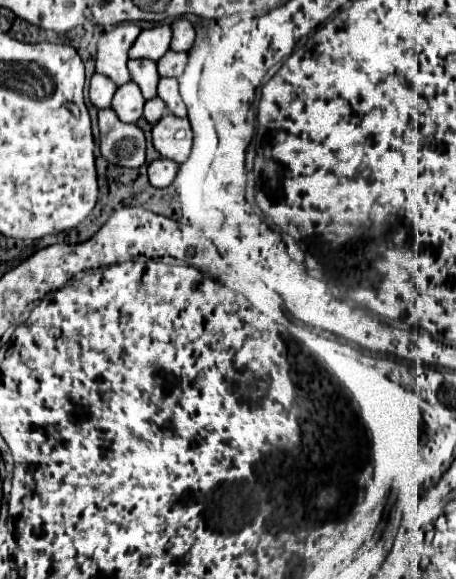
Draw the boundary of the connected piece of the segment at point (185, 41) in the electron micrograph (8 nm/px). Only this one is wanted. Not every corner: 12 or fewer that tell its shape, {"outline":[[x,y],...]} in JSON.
{"outline":[[175,19],[171,49],[187,53],[195,29],[187,19]]}

